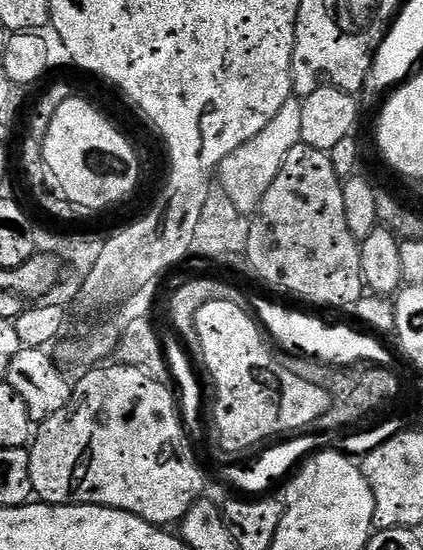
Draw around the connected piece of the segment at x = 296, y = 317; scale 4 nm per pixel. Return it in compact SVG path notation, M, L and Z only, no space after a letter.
M261 298L257 302L256 317L274 343L278 342L285 352L292 352L306 358L316 358L319 362L330 364L368 364L371 366L392 367L393 358L389 350L372 333L360 334L349 326L328 326L321 318L312 318L309 314L300 314L297 310L288 310L277 302L268 302Z

